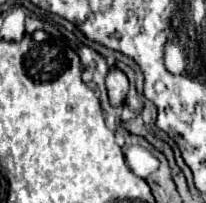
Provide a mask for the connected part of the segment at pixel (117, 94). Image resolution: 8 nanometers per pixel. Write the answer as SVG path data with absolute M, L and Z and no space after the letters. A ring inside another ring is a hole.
M112 67L108 71L108 77L106 77L106 89L108 89L110 103L122 105L126 99L126 93L128 93L128 77L120 69Z

